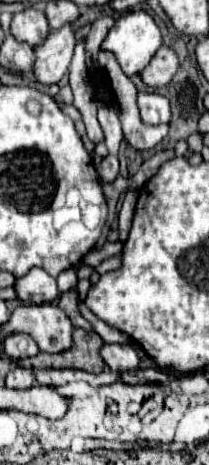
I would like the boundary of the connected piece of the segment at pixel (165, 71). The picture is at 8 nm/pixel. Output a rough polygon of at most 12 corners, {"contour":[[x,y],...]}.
{"contour":[[162,46],[140,76],[164,88],[180,62],[174,48]]}

